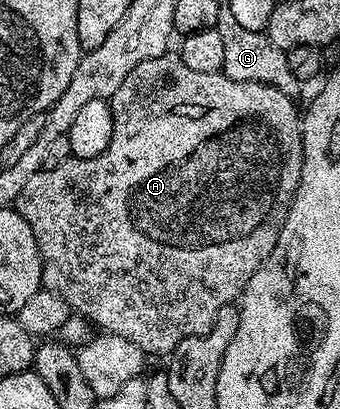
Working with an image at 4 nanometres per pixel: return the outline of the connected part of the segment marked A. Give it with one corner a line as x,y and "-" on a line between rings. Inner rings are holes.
174,53
152,57
152,61
140,61
140,65
136,65
136,69
124,77
124,85
116,89
108,102
114,110
114,136
108,149
104,149
100,157
71,157
60,165
38,171
36,177
31,177
28,185
20,189
16,210
24,221
28,221
32,237
36,237
42,258
42,286
45,290
60,293
60,297
68,301
71,312
90,320
99,332
128,337
128,341
140,345
147,356
169,356
176,345
180,345
180,341
208,333
216,321
216,313
241,296
248,281
252,281
252,273
256,273
272,249
276,249
280,229
288,217
288,209
302,176
302,115
300,107
298,111
294,104
295,100
272,85
256,81
232,81
232,77
223,75
221,71
196,73
196,69
188,69
182,58

